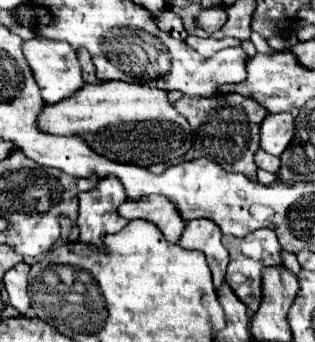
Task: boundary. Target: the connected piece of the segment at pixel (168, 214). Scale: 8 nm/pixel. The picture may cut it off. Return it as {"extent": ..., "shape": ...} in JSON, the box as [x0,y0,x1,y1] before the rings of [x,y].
{"extent":[118,195,186,243],"shape":[[[146,195],[144,199],[132,201],[128,199],[118,207],[118,213],[132,221],[132,219],[146,219],[152,221],[168,239],[168,243],[178,243],[186,223],[180,219],[180,211],[172,207],[170,199],[164,199],[164,195]]]}

